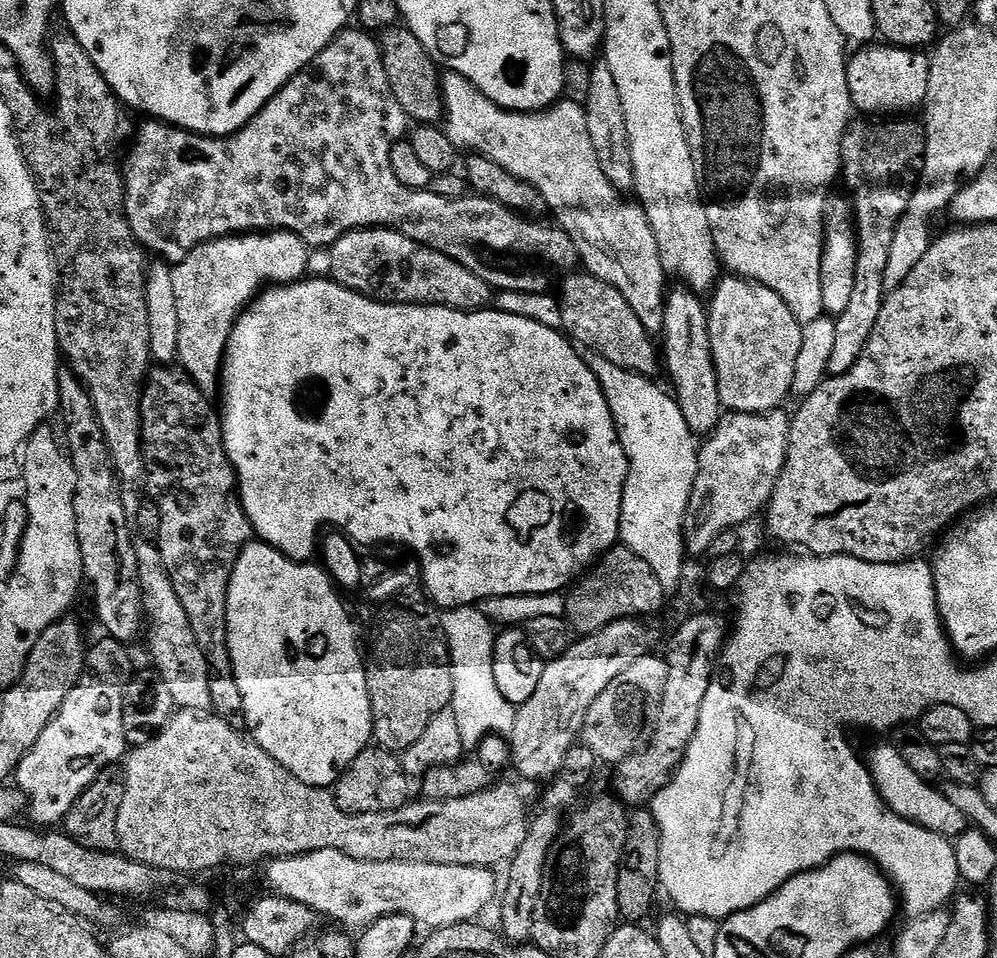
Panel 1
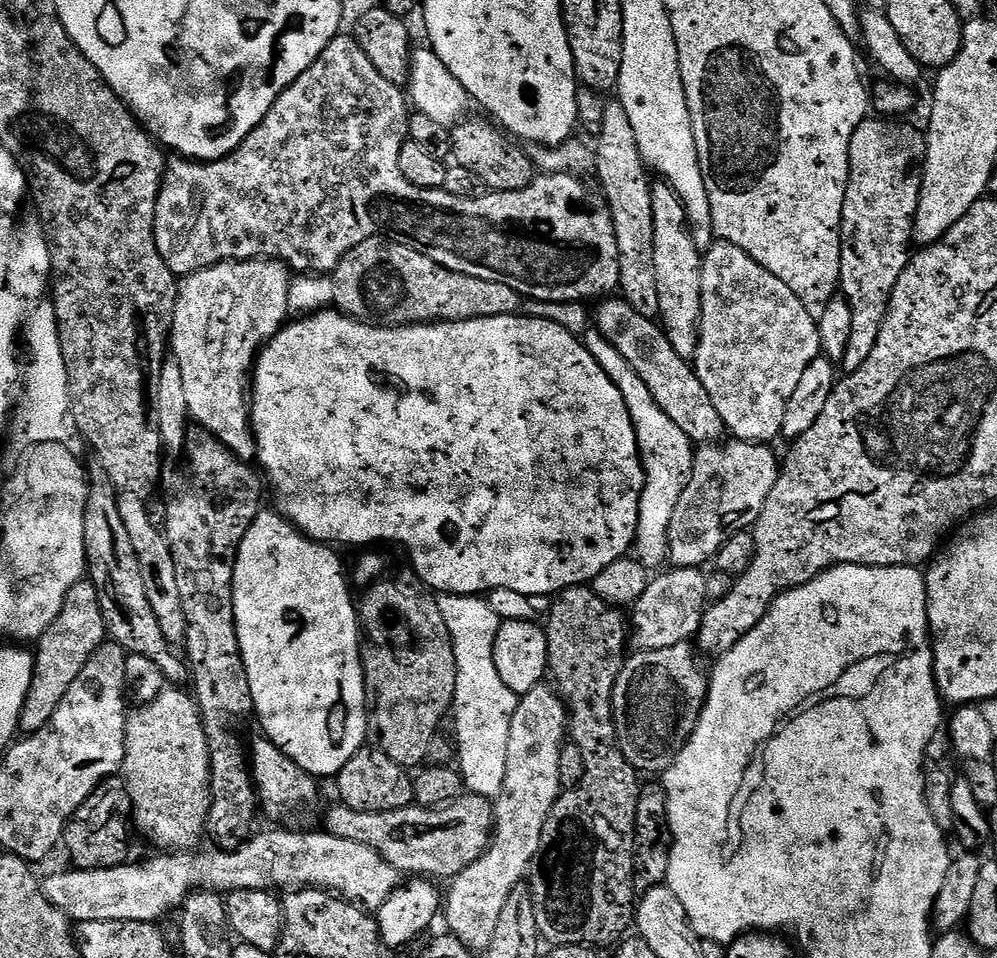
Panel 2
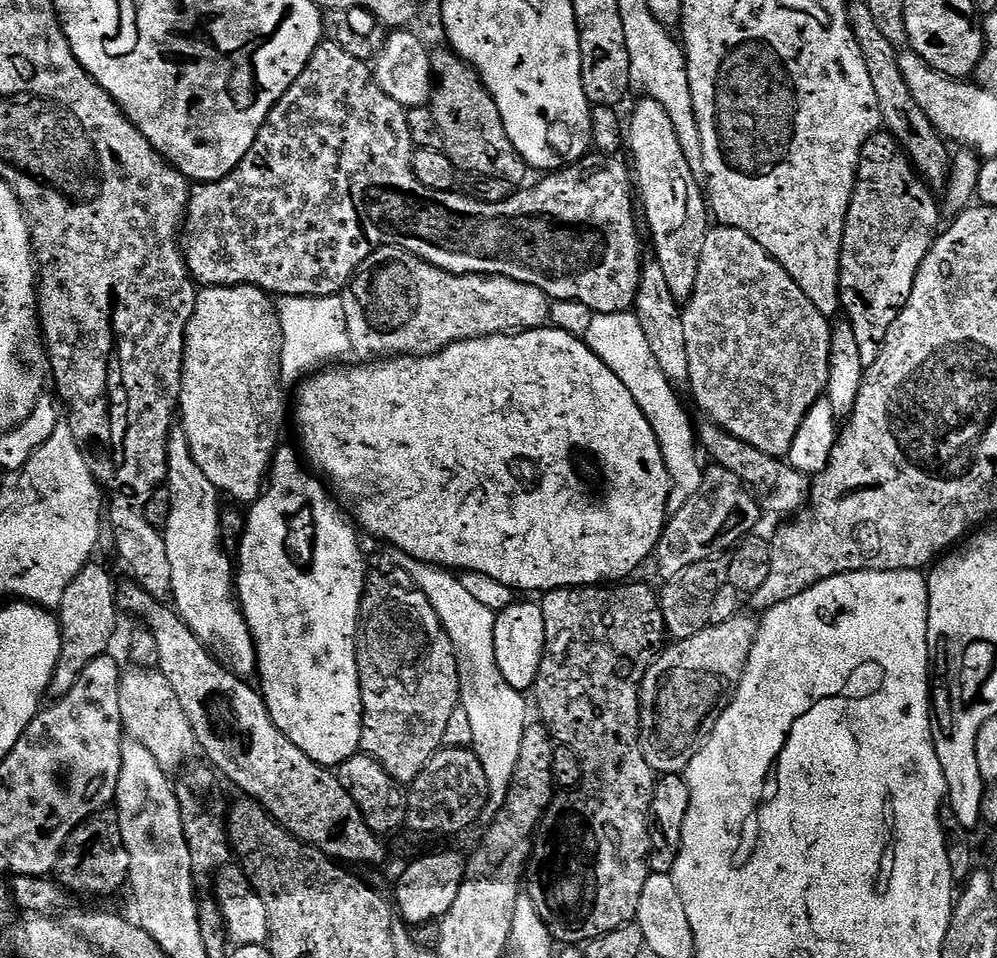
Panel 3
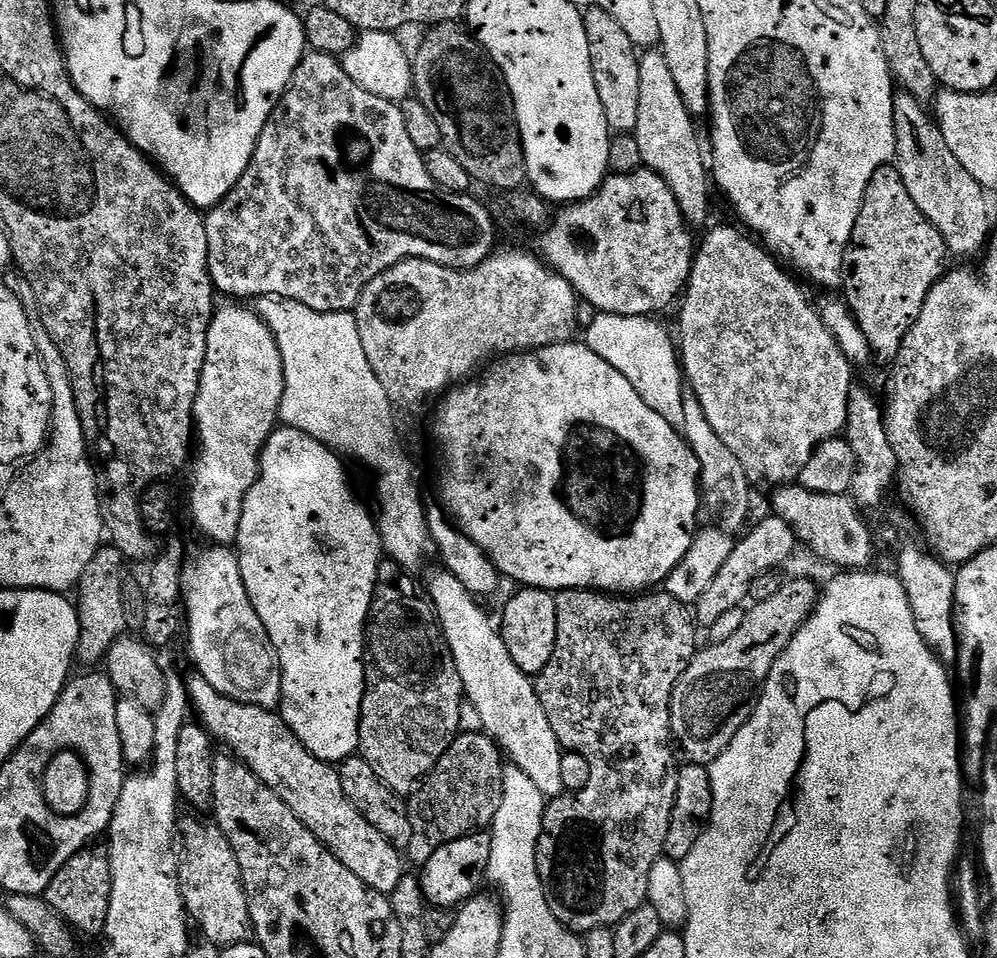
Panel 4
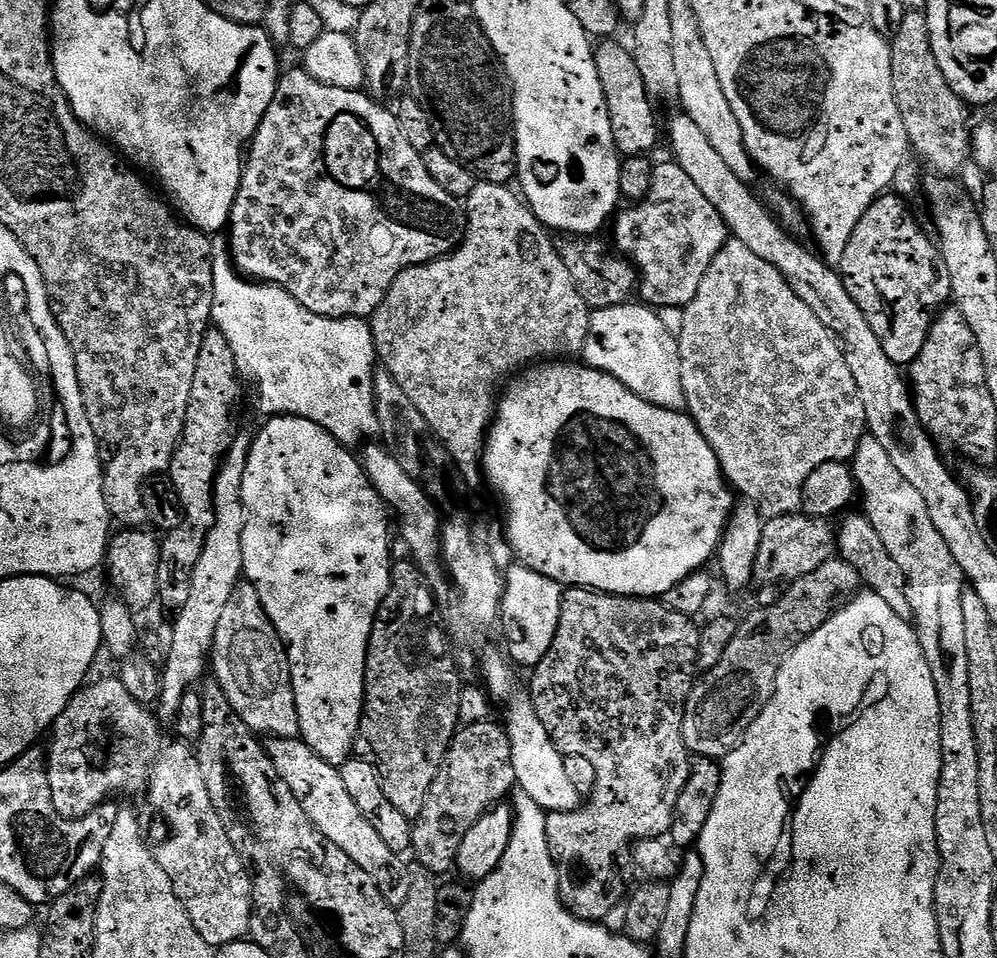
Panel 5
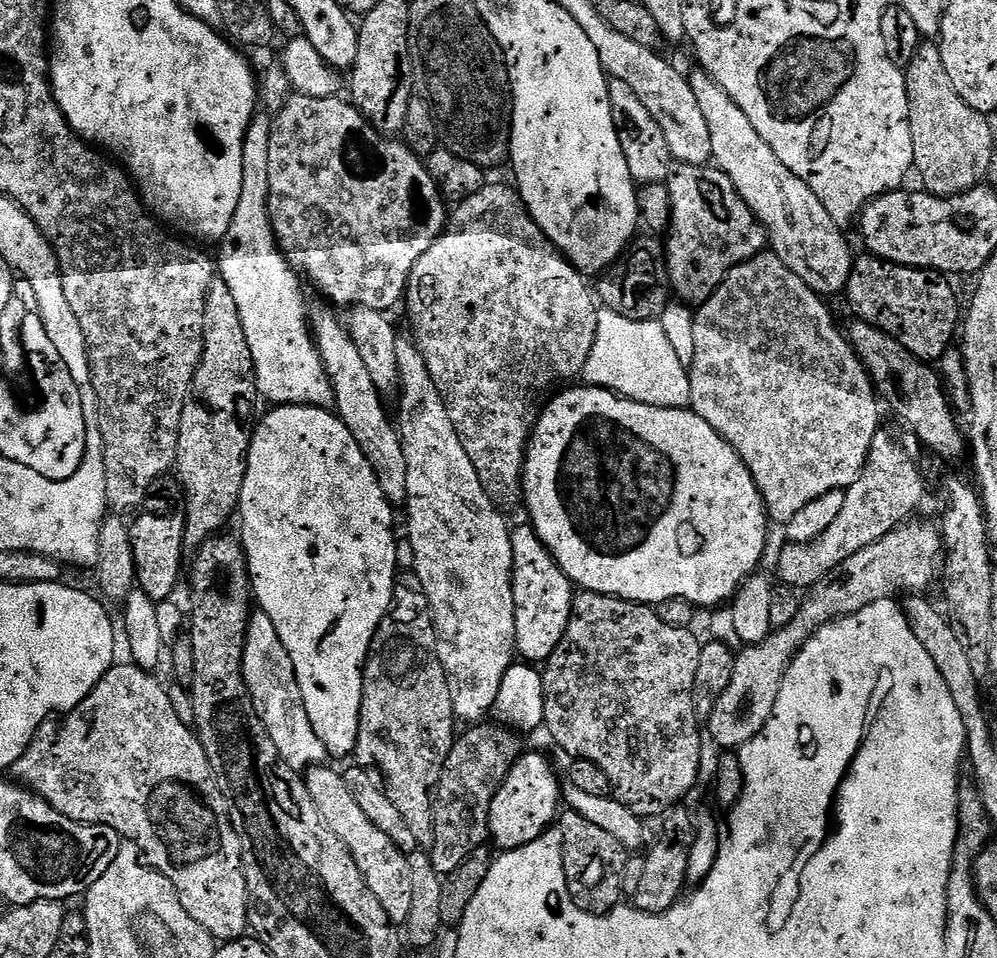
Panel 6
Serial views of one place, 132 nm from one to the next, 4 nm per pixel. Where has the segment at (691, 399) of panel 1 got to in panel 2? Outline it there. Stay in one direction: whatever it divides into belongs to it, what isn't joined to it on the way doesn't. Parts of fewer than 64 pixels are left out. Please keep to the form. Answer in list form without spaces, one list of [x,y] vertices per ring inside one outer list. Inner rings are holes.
[[[656,182],[652,185],[652,209],[654,210],[654,278],[658,282],[658,306],[660,307],[659,323],[662,325],[666,338],[670,338],[670,346],[678,350],[678,354],[683,360],[691,361],[696,355],[696,347],[700,341],[700,315],[702,314],[702,254],[696,248],[696,243],[692,237],[692,229],[688,226],[688,215],[684,209],[684,204],[678,198],[678,194],[670,185],[663,182]]]

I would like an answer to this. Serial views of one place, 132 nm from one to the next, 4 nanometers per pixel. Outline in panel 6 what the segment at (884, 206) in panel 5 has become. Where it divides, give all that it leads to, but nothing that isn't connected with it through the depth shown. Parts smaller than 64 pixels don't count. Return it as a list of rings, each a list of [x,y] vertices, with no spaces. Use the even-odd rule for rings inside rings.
[[[871,254],[857,259],[852,266],[848,279],[846,297],[852,303],[855,315],[868,324],[873,324],[878,330],[890,334],[910,354],[925,362],[939,362],[945,352],[949,351],[952,339],[957,339],[958,325],[962,320],[962,304],[956,301],[956,292],[947,284],[945,277],[938,272],[929,272],[926,268],[903,268],[901,264],[891,264],[889,260],[879,260]]]

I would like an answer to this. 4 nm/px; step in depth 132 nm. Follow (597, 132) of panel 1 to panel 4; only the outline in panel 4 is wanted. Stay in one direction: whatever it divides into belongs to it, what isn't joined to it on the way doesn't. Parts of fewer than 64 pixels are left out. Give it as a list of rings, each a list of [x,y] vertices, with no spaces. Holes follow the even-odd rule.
[[[686,390],[682,394],[682,422],[678,425],[684,441],[690,446],[694,458],[698,458],[700,467],[700,491],[703,503],[712,511],[715,523],[725,534],[740,534],[749,527],[748,515],[752,512],[752,488],[748,471],[738,462],[734,450],[718,438],[714,426],[710,426],[710,418],[706,418],[706,410],[702,410],[702,402],[698,402],[698,394]]]

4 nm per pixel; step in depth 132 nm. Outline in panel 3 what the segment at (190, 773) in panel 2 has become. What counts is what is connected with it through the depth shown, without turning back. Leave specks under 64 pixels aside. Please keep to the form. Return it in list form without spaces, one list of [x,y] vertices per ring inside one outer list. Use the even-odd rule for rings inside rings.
[[[135,666],[129,669],[120,677],[120,709],[124,731],[131,739],[142,742],[142,746],[146,746],[146,750],[158,758],[165,770],[179,769],[183,760],[193,759],[192,751],[195,753],[198,748],[190,718],[186,718],[186,710],[182,710],[174,694],[174,686],[166,682],[161,672],[156,668]]]

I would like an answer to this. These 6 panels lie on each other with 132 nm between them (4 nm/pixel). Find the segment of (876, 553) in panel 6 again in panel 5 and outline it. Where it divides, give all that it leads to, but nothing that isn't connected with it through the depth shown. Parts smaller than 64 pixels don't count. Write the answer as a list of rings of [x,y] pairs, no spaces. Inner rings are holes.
[[[833,558],[822,562],[814,574],[791,581],[781,591],[785,592],[780,600],[750,613],[745,620],[741,619],[721,661],[713,669],[705,671],[692,685],[682,722],[682,734],[689,753],[720,760],[722,754],[735,748],[744,731],[770,702],[776,689],[776,675],[785,658],[861,588],[858,570],[850,562]]]

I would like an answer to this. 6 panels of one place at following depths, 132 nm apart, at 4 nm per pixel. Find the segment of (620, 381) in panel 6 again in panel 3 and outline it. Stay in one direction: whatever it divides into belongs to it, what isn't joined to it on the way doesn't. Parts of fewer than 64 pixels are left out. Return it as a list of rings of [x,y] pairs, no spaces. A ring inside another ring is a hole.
[[[635,311],[614,314],[601,312],[591,318],[593,320],[589,322],[588,329],[582,332],[582,339],[588,349],[624,383],[626,390],[630,390],[642,414],[646,414],[660,443],[668,473],[672,475],[668,511],[673,513],[682,510],[682,506],[686,506],[686,502],[690,502],[690,498],[698,494],[698,486],[702,486],[706,471],[705,465],[700,465],[701,453],[698,451],[698,436],[694,431],[694,424],[692,428],[691,420],[676,397],[677,389],[666,378],[666,374],[662,374],[662,366],[658,364],[658,358],[654,356],[654,350],[646,340],[646,330],[642,330]]]

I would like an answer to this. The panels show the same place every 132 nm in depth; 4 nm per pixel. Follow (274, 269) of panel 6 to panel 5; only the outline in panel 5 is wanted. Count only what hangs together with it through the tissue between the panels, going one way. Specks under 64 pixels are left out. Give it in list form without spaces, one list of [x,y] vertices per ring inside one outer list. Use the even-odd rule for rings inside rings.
[[[227,239],[212,240],[212,269],[214,304],[211,323],[217,331],[226,334],[226,342],[230,342],[230,350],[234,350],[236,365],[240,367],[241,373],[256,383],[260,408],[265,412],[263,415],[268,418],[301,416],[322,426],[338,443],[345,446],[356,446],[365,438],[375,437],[380,431],[374,396],[378,357],[371,323],[358,316],[319,316],[306,310],[306,306],[299,304],[284,288],[245,278],[233,265]]]

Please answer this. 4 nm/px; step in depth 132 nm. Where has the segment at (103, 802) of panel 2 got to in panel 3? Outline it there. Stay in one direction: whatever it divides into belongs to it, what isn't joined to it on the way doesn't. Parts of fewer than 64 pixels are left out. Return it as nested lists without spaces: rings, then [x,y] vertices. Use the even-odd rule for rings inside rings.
[[[105,810],[86,817],[79,827],[68,835],[64,850],[56,863],[54,876],[60,887],[69,893],[85,892],[88,896],[108,896],[127,885],[129,866],[130,858],[122,842],[118,818],[115,811]]]

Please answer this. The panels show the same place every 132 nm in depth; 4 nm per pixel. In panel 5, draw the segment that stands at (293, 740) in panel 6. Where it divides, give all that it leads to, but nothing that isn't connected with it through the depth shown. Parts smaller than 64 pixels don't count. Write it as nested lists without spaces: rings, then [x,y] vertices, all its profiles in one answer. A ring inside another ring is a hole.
[[[241,582],[237,585],[230,594],[230,600],[226,602],[226,608],[222,610],[222,618],[218,618],[218,630],[214,634],[210,653],[210,672],[216,675],[213,676],[215,683],[219,684],[226,698],[230,698],[230,706],[234,706],[242,722],[246,722],[246,726],[250,726],[253,732],[268,738],[300,736],[298,706],[294,702],[288,649],[284,647],[283,638],[270,622],[252,584]]]

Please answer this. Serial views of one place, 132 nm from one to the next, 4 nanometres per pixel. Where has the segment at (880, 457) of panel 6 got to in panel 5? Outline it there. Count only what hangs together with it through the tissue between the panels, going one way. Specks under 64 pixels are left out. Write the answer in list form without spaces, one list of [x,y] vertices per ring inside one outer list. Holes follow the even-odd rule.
[[[789,514],[771,517],[762,530],[762,546],[758,546],[753,581],[784,586],[806,574],[814,574],[822,562],[833,559],[838,552],[837,529],[828,524],[831,523],[823,516]]]

